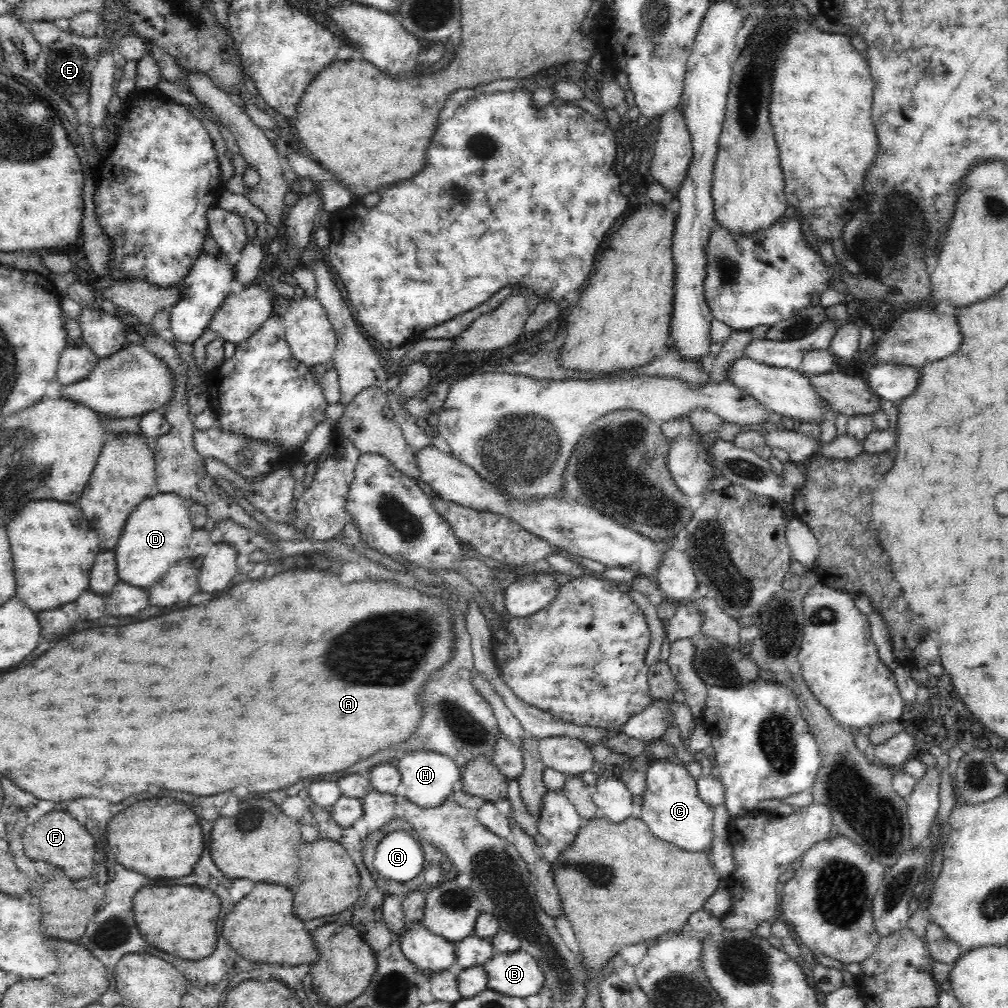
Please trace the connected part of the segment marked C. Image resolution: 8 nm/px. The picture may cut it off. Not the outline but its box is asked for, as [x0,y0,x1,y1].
[637,760,714,852]

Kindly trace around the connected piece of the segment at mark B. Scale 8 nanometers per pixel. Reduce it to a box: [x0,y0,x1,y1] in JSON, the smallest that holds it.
[481,949,544,998]

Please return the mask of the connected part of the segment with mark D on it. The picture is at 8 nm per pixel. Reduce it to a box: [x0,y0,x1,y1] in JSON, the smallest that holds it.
[116,492,196,586]

